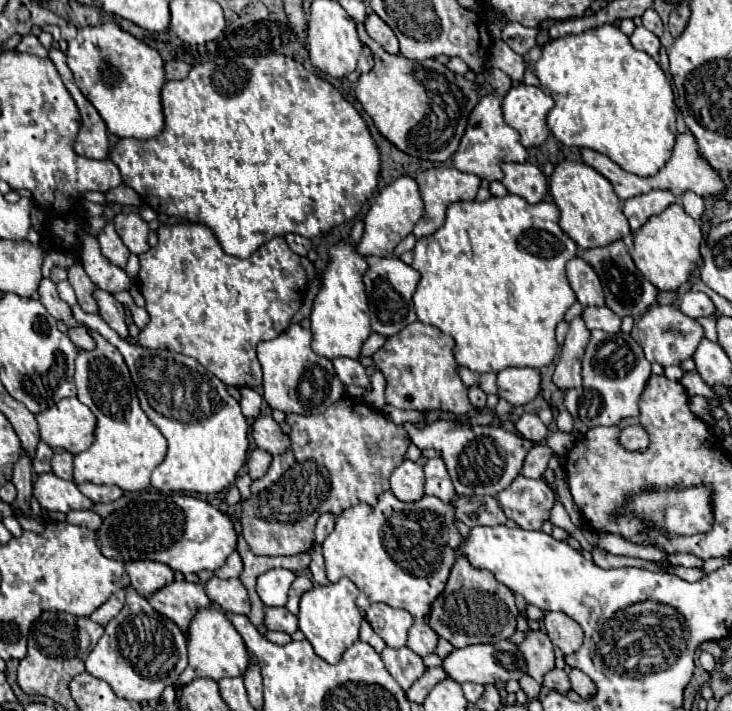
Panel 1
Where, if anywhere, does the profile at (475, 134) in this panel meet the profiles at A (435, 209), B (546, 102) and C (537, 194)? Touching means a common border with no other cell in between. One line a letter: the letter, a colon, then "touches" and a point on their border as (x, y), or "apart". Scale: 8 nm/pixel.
A: touches (466, 171)
B: touches (512, 127)
C: touches (509, 162)

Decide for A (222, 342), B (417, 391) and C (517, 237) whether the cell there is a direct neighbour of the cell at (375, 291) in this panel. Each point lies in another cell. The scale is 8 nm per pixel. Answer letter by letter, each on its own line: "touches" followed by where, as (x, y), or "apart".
A: apart
B: touches (401, 329)
C: touches (414, 291)

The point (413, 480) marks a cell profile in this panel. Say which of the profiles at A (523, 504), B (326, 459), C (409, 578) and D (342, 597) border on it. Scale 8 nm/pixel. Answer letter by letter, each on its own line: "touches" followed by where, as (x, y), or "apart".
A: apart
B: touches (392, 472)
C: touches (404, 501)
D: apart

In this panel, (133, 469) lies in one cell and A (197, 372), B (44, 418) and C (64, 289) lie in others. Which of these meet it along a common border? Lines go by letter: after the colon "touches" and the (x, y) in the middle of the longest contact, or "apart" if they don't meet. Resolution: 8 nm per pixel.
A: touches (132, 383)
B: touches (95, 423)
C: touches (60, 297)

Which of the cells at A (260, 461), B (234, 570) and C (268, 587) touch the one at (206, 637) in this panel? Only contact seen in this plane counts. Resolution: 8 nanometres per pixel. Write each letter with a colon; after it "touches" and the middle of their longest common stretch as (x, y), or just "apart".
A: apart
B: apart
C: apart

